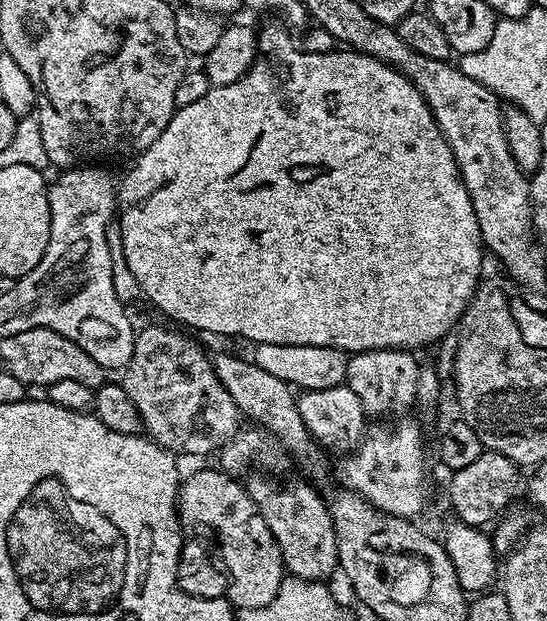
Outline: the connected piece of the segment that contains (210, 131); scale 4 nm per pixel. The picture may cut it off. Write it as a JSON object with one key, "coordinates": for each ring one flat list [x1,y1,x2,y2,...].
{"coordinates":[[269,21,263,29,259,29,258,51,260,60,255,66,250,67,246,75,241,76,233,85,211,87,199,101,193,105,185,105,176,110,175,116,165,125,165,133,149,145,143,154,134,160,135,163,117,187,117,224,121,229,121,245,123,246,122,262,127,262,127,271,135,278,135,283,147,294,147,299,159,311,164,311,171,319,176,319,184,328,196,327,199,331,212,331,215,335,244,335,252,339,252,344,263,342,276,343,277,345,319,345,336,347,348,353,360,351,390,351,392,349,416,349,427,347,438,339,443,339,447,334,456,330,457,324,463,317,463,310,471,303,475,296,475,289,481,282,479,270,483,267,485,256,483,238,479,235,477,213,473,213,473,201,459,176,457,161,449,149,449,145,439,134,439,126,435,124,433,113,429,105,421,97,419,90,406,79,400,71,395,70,387,63,377,61,373,57,363,55,359,51,350,49,336,49,327,53,309,53,301,50,300,46,292,39,292,32,277,21]]}

